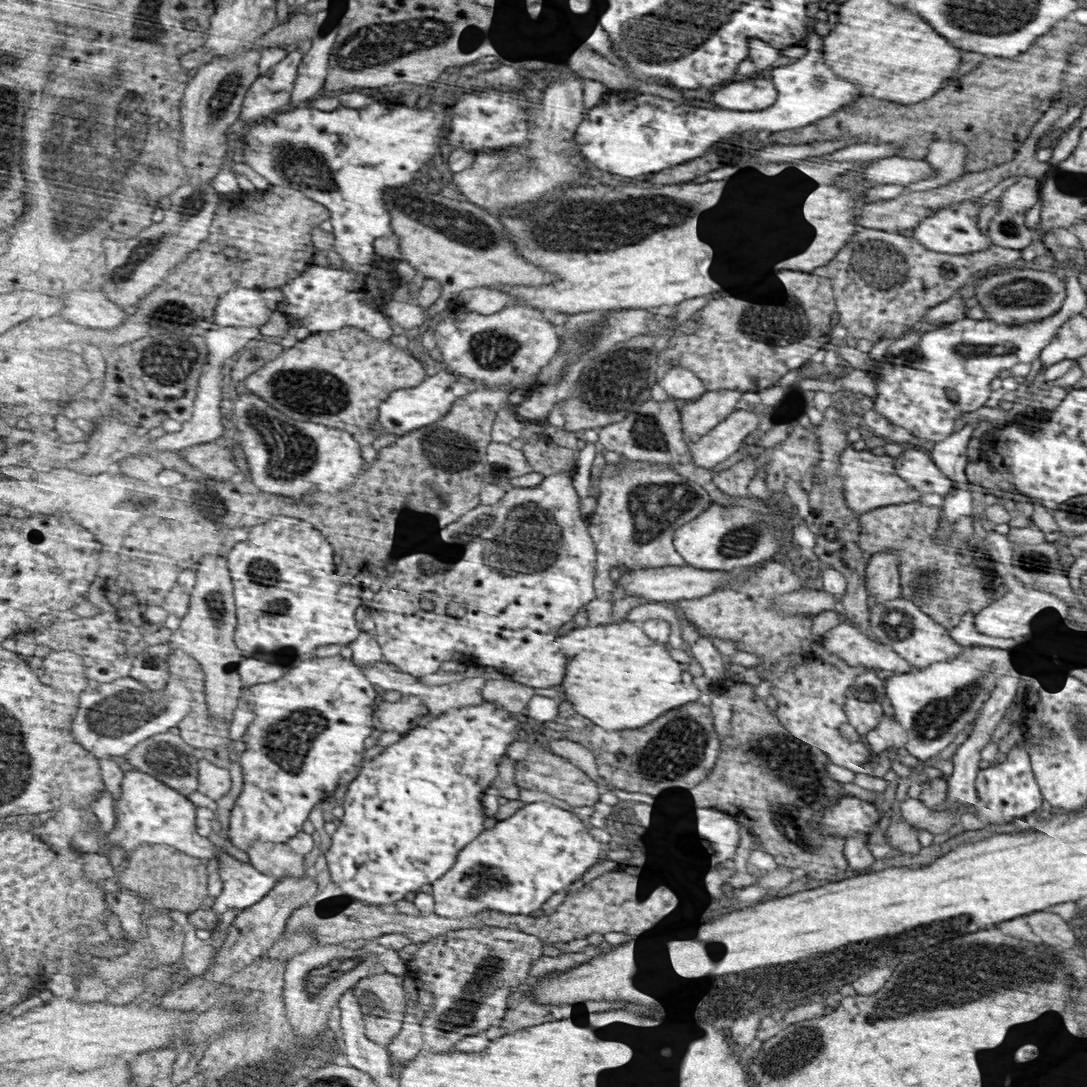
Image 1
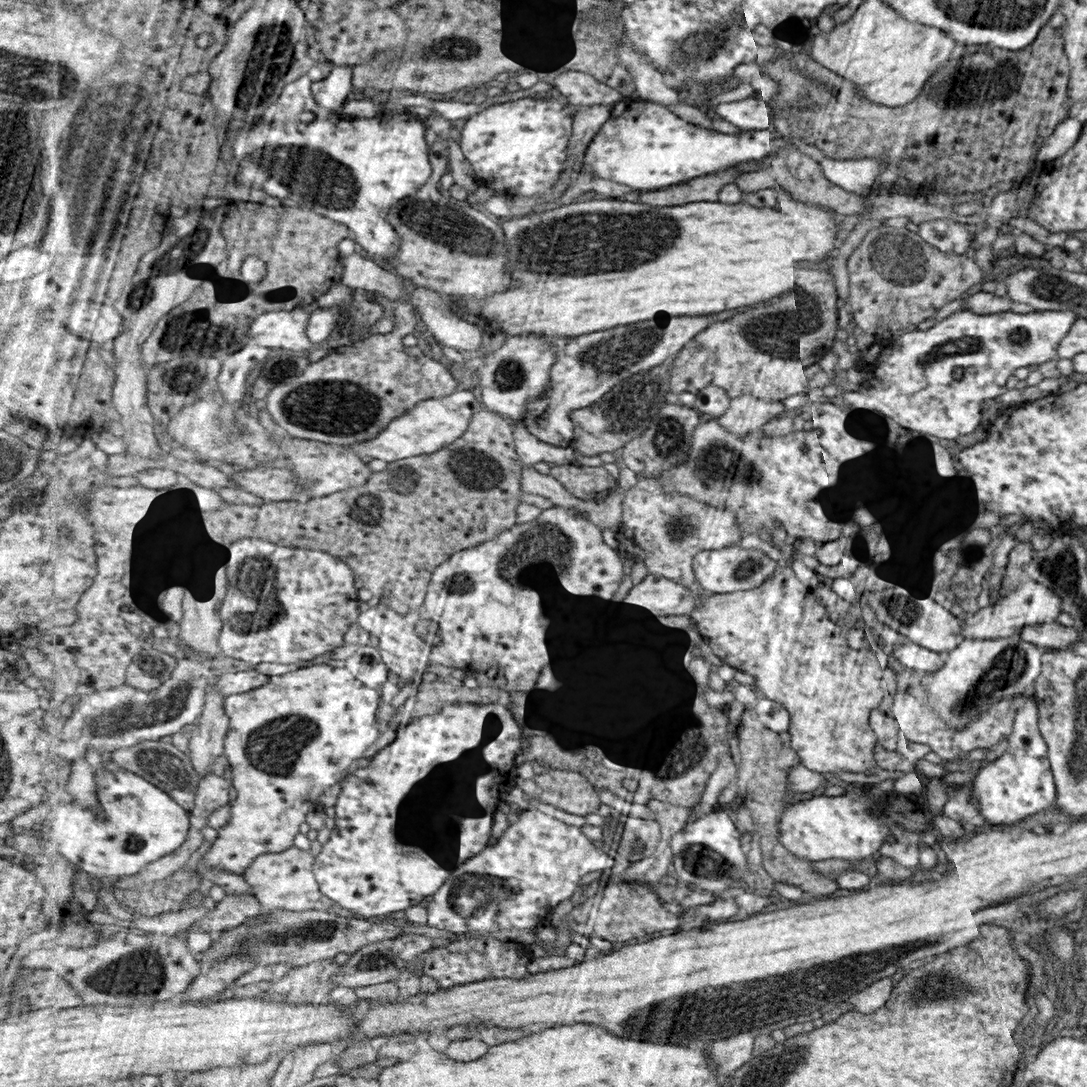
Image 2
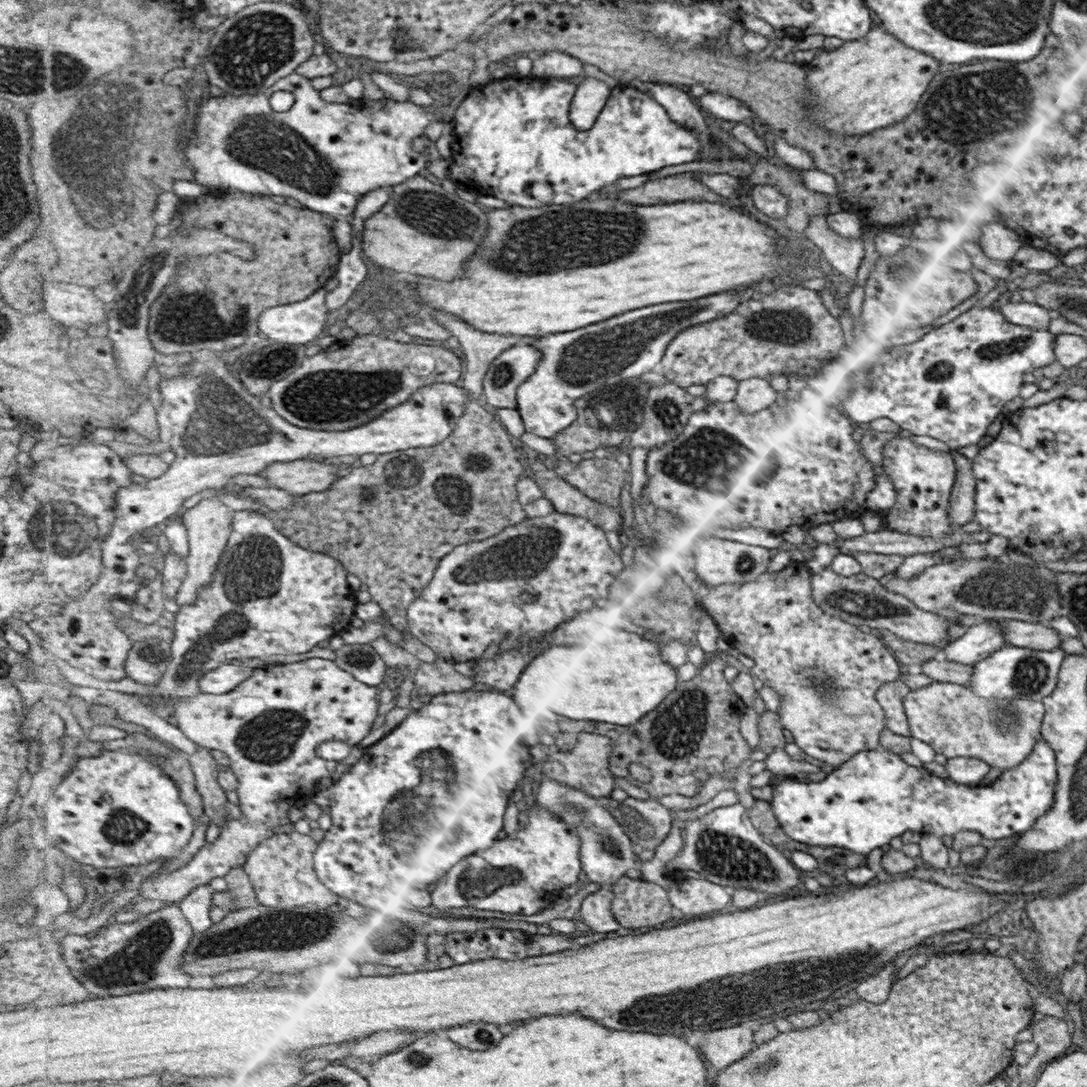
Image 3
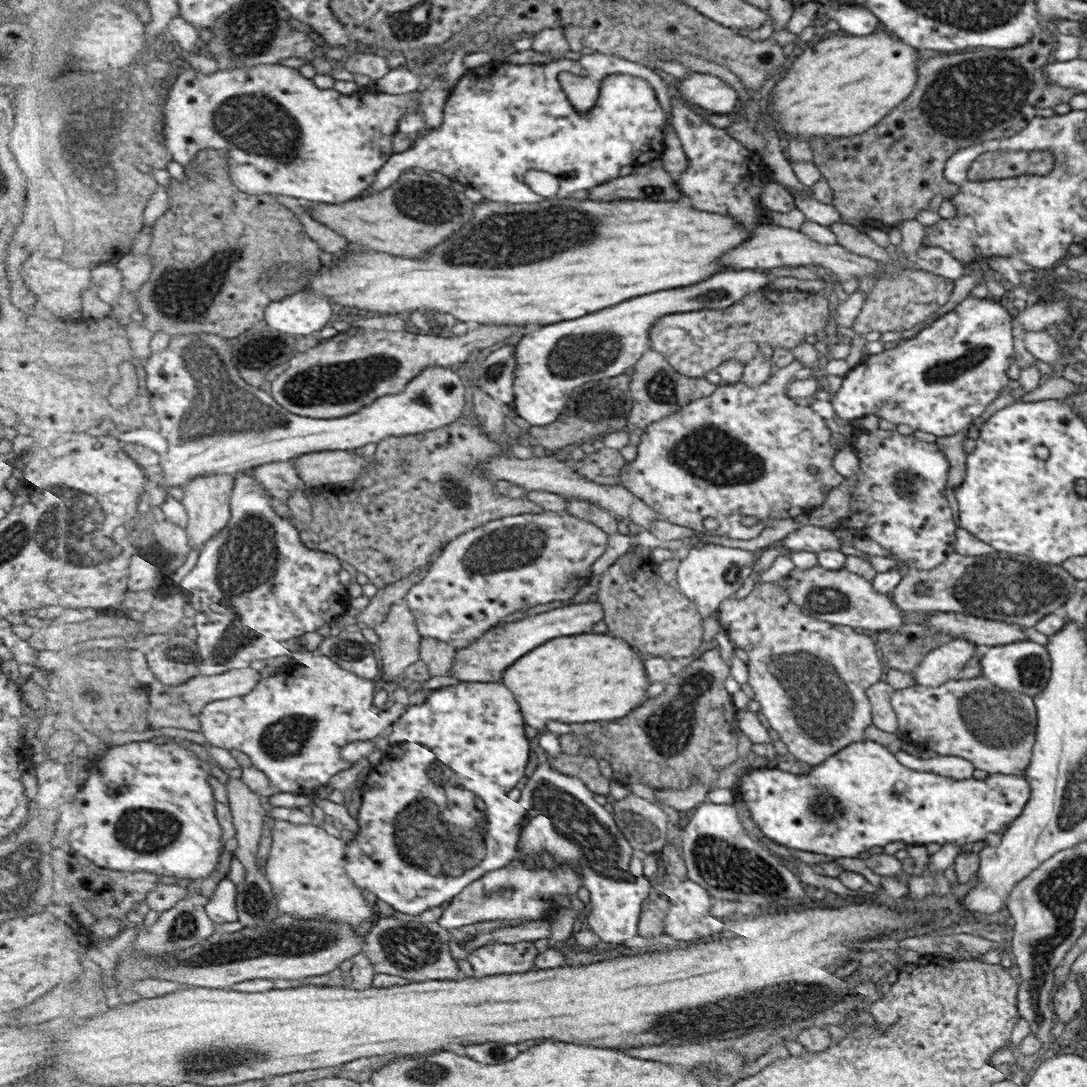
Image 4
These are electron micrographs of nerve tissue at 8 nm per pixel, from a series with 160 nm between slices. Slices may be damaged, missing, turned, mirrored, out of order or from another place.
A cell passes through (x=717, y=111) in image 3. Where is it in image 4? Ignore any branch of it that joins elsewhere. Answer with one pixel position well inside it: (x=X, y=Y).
(x=706, y=91)

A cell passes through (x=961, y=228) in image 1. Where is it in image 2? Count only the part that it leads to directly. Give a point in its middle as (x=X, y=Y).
(x=947, y=235)

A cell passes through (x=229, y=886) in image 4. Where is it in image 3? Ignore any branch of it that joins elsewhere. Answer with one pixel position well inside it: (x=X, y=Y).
(x=199, y=907)

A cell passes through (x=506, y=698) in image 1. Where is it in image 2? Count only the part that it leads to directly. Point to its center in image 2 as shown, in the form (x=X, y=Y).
(x=433, y=697)

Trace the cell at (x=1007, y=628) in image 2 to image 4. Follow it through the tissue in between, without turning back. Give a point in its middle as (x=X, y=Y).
(x=945, y=663)

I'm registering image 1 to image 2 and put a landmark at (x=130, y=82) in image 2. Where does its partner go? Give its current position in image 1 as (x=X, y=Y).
(x=114, y=64)

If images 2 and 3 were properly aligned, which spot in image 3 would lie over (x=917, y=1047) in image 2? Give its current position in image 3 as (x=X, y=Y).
(x=918, y=1030)

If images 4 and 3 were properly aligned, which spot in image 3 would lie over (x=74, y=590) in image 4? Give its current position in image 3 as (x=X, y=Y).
(x=59, y=588)

